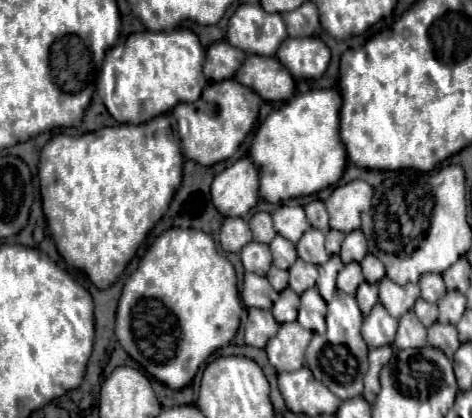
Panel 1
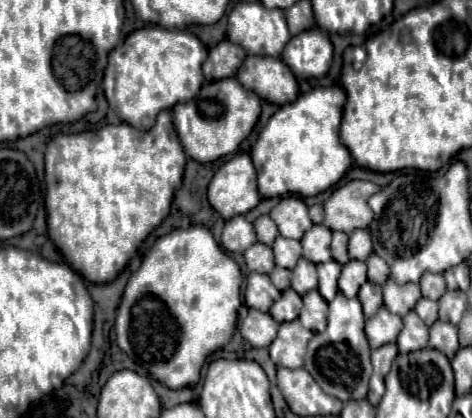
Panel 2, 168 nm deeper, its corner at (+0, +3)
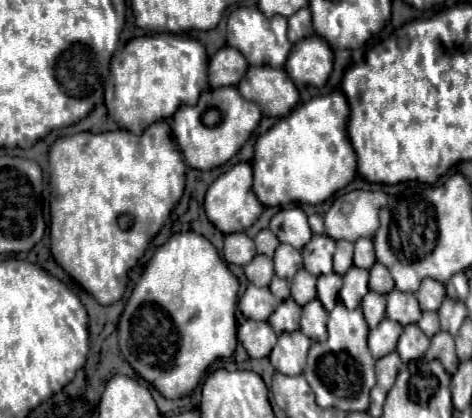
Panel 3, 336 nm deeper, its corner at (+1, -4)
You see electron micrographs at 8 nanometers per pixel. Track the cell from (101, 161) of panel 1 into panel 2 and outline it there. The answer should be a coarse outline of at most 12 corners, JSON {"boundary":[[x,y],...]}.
{"boundary":[[161,111],[56,135],[50,239],[118,277],[166,219],[186,155]]}

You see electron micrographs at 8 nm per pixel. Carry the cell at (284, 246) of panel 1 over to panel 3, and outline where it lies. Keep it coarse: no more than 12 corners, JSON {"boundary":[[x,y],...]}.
{"boundary":[[279,244],[273,256],[275,274],[291,282],[303,266],[293,246]]}

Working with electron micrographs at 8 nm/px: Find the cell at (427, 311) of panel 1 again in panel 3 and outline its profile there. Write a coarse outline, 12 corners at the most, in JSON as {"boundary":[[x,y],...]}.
{"boundary":[[423,312],[417,326],[425,336],[439,332],[437,312]]}

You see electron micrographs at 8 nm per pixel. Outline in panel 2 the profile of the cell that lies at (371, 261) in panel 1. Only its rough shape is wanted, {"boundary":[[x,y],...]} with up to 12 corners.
{"boundary":[[376,253],[366,259],[368,279],[382,285],[390,275]]}

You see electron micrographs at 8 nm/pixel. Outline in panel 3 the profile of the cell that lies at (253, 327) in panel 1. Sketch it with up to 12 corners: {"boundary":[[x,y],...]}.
{"boundary":[[243,322],[237,336],[251,358],[267,358],[277,334],[267,322]]}

